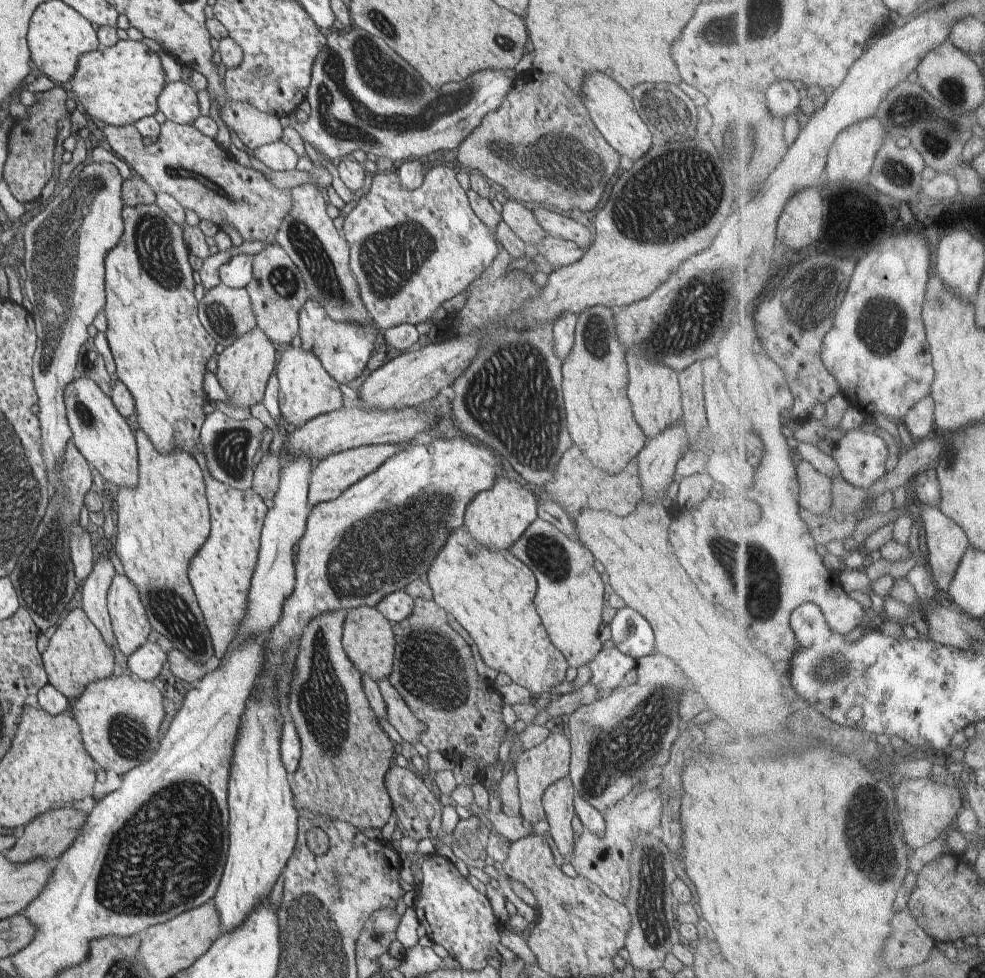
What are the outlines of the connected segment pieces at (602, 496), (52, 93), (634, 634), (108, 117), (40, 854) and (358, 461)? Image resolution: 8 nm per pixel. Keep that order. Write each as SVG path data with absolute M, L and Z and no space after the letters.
M574 446L560 460L560 464L556 468L556 480L548 482L542 488L542 490L546 490L544 496L540 490L536 489L535 492L539 503L548 500L548 496L550 496L548 501L558 503L571 520L574 520L585 509L608 511L612 515L628 516L637 510L638 504L643 500L643 486L638 472L639 462L636 460L632 460L620 472L603 471Z
M54 85L50 90L35 95L36 101L27 108L28 115L23 119L14 119L7 142L7 159L3 166L3 179L8 183L14 198L22 204L39 201L42 188L52 178L58 136L56 122L66 116L64 102L68 95L60 86Z
M626 606L617 610L612 622L611 639L615 650L638 660L655 649L654 632L638 612Z
M119 40L114 46L98 48L79 56L78 66L71 78L76 100L99 125L123 127L133 125L145 116L156 114L158 97L167 80L158 55L141 41Z
M64 807L50 809L48 812L37 816L25 826L22 837L6 852L7 859L13 863L30 862L38 858L56 861L71 847L79 833L81 834L81 828L87 822L88 815L85 811L80 811L74 807Z
M398 443L366 445L331 454L320 462L315 463L315 466L311 470L309 493L307 494L307 501L310 507L324 501L338 498L347 488L350 488L354 483L362 480L362 477L373 473L379 466L382 466L386 460L404 450L406 446L408 446L406 443L402 445Z

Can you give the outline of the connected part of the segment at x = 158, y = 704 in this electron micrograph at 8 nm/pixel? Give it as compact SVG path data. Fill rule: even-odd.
M134 675L108 677L90 683L84 692L72 702L72 714L78 721L86 750L95 760L97 767L126 774L130 768L150 760L158 748L158 726L162 724L164 696L152 681Z

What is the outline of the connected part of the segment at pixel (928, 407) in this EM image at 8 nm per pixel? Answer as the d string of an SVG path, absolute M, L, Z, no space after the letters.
M930 394L904 416L904 423L914 436L925 440L930 432L939 431L937 416L935 415L936 410L936 397Z

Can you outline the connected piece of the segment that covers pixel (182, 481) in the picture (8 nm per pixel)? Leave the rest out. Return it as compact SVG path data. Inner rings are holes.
M142 429L135 431L135 439L137 440L137 453L139 458L138 484L132 488L120 487L116 495L113 495L114 500L116 500L116 506L114 506L114 508L118 512L118 535L116 536L115 552L123 564L125 575L133 582L133 585L140 595L142 606L145 608L147 619L150 621L151 627L156 630L156 632L160 632L164 638L168 638L170 642L173 642L175 648L182 652L183 655L190 657L190 660L194 660L195 663L204 664L212 658L213 644L211 636L209 635L209 630L205 626L205 618L200 610L193 586L188 576L189 562L206 542L211 529L211 514L209 513L209 502L206 494L205 478L202 475L202 468L200 468L196 459L194 459L188 451L184 451L182 447L174 447L173 451L169 453L158 452L148 438L148 435Z

